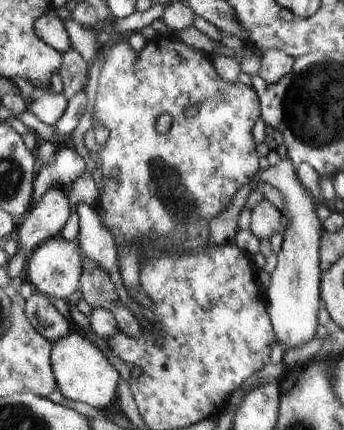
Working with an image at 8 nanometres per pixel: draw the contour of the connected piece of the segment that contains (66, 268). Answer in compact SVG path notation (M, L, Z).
M57 236L33 250L26 264L27 277L29 277L35 291L41 292L45 296L55 295L55 297L66 301L74 291L77 291L83 266L81 264L83 254L78 244L77 240L70 241Z

